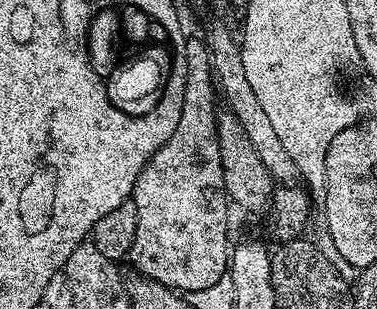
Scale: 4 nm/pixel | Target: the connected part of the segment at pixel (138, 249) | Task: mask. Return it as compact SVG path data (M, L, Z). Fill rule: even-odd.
M188 38L185 49L181 54L185 57L187 72L185 73L185 105L181 105L181 121L177 121L177 129L173 129L173 137L153 153L153 157L141 169L141 173L135 182L133 192L133 202L137 205L137 237L133 241L130 262L135 262L134 270L145 278L152 278L153 281L159 281L161 285L171 287L175 292L188 293L195 290L207 289L220 281L229 271L229 243L227 247L227 207L229 200L225 189L225 181L222 180L221 156L217 141L217 125L215 99L217 103L217 84L215 74L211 71L211 54L207 52L207 47L203 44L202 38Z

